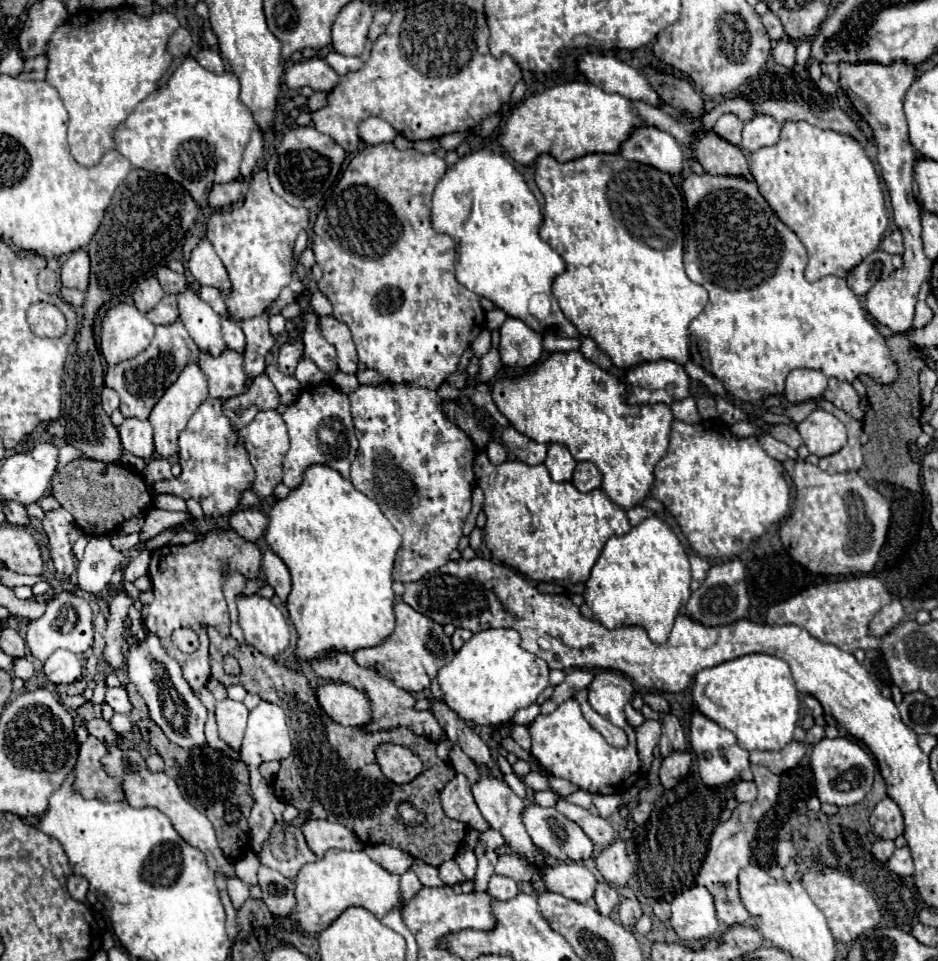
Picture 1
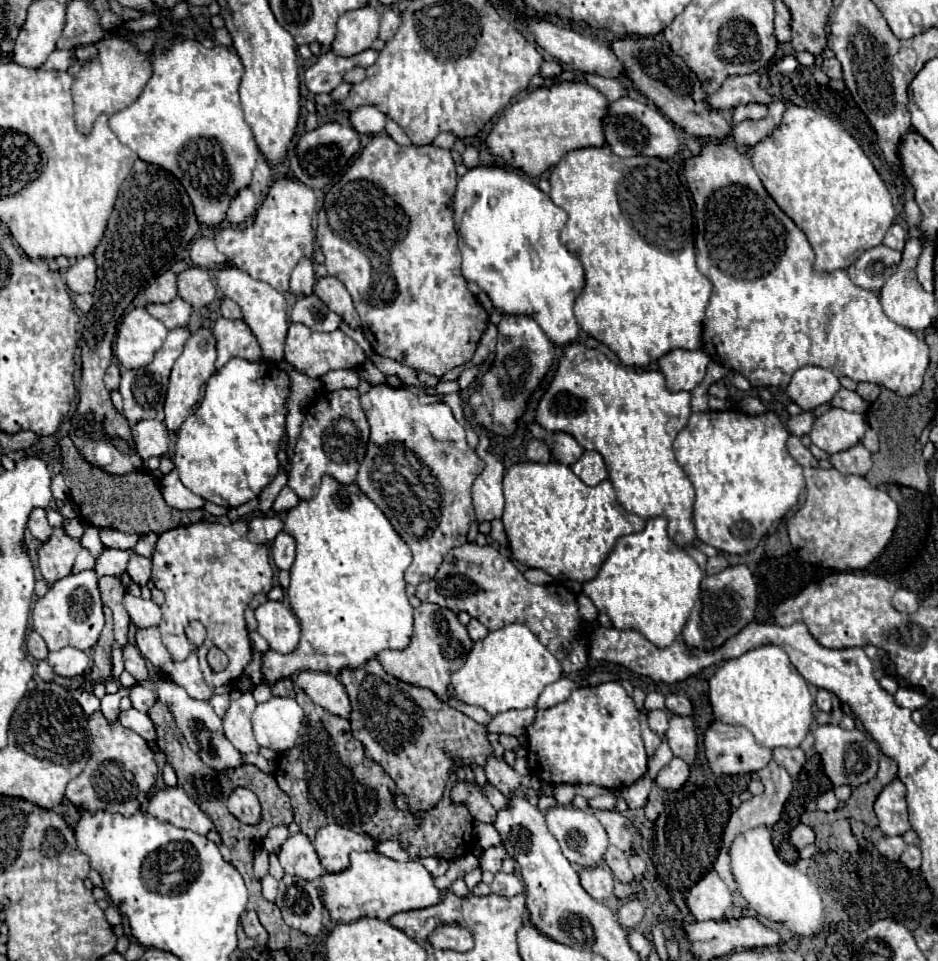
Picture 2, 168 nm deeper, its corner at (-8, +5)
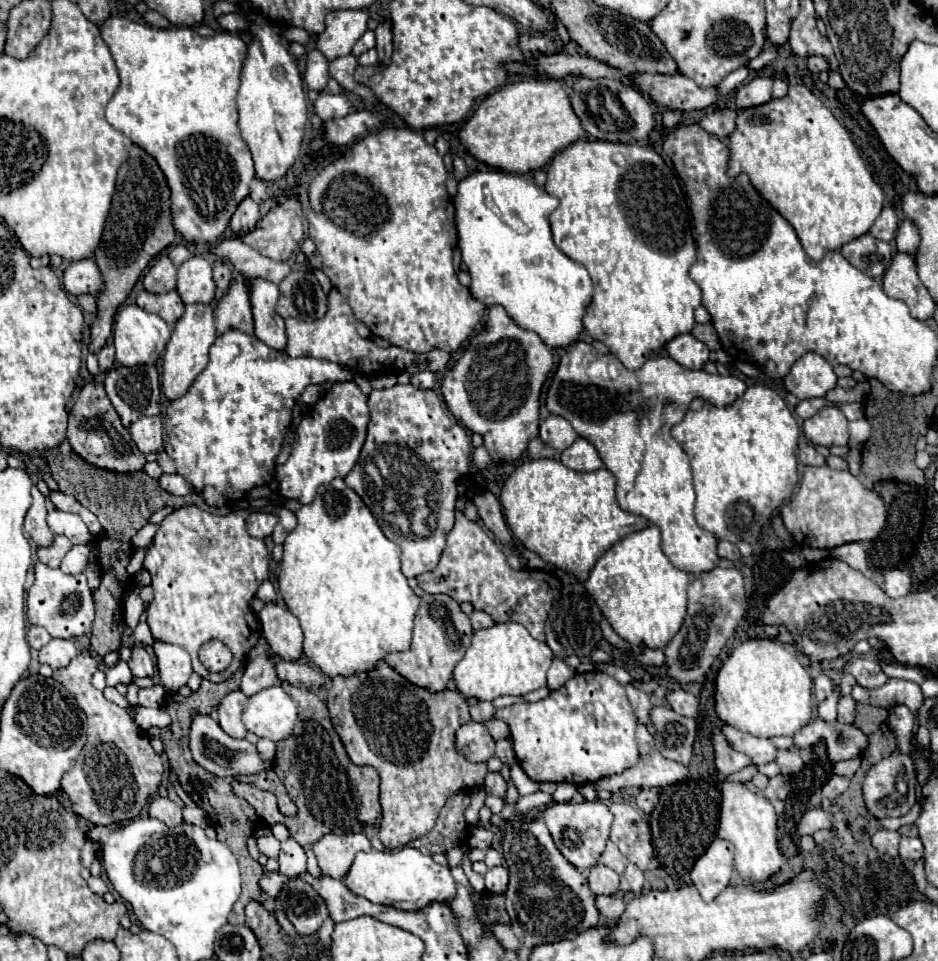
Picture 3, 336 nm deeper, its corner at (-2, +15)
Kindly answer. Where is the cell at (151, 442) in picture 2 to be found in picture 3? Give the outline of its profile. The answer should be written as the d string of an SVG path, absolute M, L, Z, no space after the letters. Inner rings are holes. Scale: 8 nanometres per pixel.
M142 416L130 426L132 440L142 454L158 452L162 448L162 420L160 416Z

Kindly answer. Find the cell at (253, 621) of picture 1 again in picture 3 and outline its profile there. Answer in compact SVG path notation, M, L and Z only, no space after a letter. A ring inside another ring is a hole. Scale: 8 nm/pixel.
M264 604L258 614L262 634L272 652L284 660L298 660L302 656L302 630L298 618L280 604Z

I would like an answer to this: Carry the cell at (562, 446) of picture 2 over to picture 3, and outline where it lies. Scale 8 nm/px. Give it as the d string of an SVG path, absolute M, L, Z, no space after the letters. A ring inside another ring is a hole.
M552 414L540 424L540 438L542 438L544 444L562 452L578 438L578 434L574 432L574 428L570 426L568 420L564 420L562 416Z

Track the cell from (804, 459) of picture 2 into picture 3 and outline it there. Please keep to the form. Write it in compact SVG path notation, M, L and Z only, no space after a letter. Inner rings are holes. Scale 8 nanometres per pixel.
M804 446L804 448L800 448L800 462L802 464L812 464L812 466L824 466L826 464L826 460L824 460L824 456L814 448L814 446Z

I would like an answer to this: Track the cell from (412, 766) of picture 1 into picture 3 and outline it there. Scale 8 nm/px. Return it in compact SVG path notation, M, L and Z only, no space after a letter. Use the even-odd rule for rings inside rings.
M378 660L372 670L332 678L332 686L328 690L328 710L350 760L360 766L374 766L380 772L380 840L386 848L404 846L430 832L440 814L440 806L444 806L446 798L460 790L470 792L476 784L482 784L488 772L488 766L484 762L470 762L460 754L456 746L458 728L472 720L468 704L462 698L462 694L456 690L430 692L426 688L410 684L384 660Z

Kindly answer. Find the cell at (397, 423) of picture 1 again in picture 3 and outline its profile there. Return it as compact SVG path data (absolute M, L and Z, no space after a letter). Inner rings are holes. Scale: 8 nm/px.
M396 384L386 390L372 390L368 396L370 424L360 458L344 478L348 488L362 496L364 504L376 516L382 532L402 548L402 572L406 578L420 576L436 568L446 546L446 534L454 528L458 482L468 476L472 462L472 442L466 430L450 414L444 400L434 390L422 390L412 384Z

